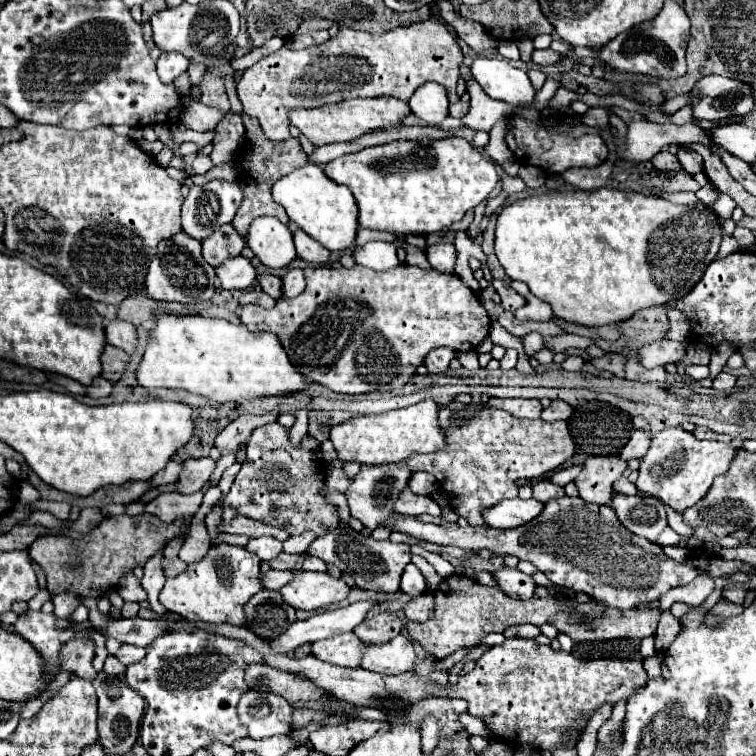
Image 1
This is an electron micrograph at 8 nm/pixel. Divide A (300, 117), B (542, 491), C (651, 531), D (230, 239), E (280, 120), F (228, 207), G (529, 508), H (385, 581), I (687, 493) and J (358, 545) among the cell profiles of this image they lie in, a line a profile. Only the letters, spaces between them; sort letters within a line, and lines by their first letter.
A
B
C
D
E
F
G
H J
I

